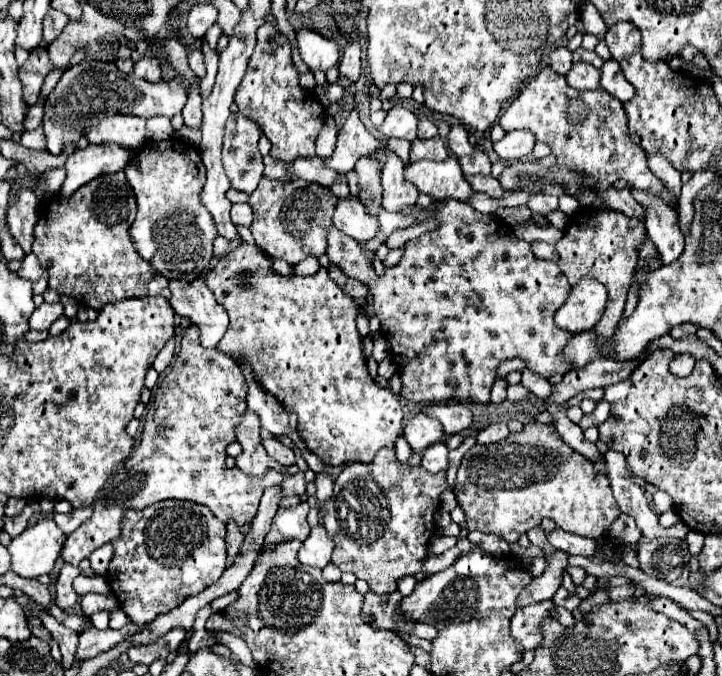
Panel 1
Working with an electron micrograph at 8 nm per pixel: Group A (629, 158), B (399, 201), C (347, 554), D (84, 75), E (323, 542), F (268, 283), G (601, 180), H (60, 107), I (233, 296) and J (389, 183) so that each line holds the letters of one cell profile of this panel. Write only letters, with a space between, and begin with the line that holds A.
A G
B J
C
D H
E
F I

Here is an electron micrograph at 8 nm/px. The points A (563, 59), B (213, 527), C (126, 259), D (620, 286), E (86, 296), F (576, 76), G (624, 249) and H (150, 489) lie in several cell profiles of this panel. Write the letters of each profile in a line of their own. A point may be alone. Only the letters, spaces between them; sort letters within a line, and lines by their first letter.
A
B
C E
D G
F
H

